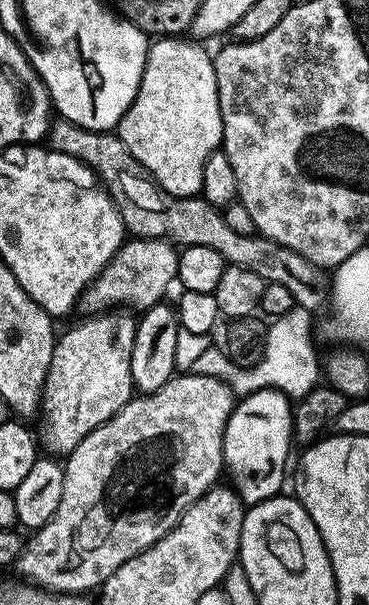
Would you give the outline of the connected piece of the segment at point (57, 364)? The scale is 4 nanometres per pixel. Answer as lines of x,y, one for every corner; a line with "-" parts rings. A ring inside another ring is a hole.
127,313
87,317
77,327
58,336
49,373
43,382
41,410
37,415
37,443
42,450
43,447
47,450
44,452
48,456
70,455
89,433
93,433
93,429
112,419
131,402
131,350
137,323
130,317

